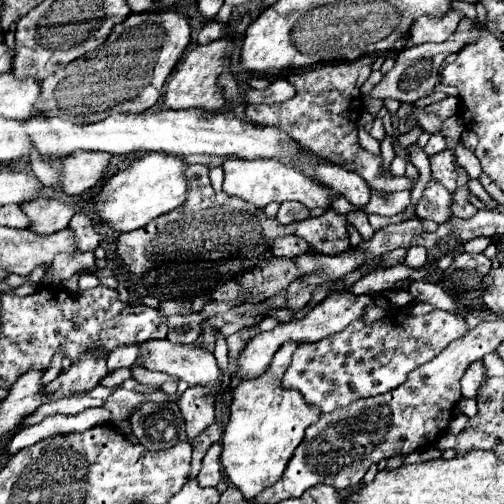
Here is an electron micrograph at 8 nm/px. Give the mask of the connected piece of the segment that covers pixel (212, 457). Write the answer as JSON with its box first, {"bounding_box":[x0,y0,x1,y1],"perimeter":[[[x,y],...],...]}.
{"bounding_box":[198,442,222,486],"perimeter":[[[216,442],[208,448],[204,460],[202,460],[202,470],[198,474],[198,484],[200,486],[216,486],[222,480],[222,468],[220,468],[220,452],[222,444]]]}

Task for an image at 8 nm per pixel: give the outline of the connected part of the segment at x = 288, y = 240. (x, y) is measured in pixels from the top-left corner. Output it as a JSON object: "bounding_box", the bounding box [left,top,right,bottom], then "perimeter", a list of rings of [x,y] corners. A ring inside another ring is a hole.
{"bounding_box":[272,236,310,258],"perimeter":[[[280,236],[276,238],[272,248],[274,256],[278,258],[296,258],[308,250],[310,250],[310,244],[300,236]]]}

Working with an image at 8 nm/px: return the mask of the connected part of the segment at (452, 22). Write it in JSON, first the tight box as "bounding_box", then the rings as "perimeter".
{"bounding_box":[410,8,464,44],"perimeter":[[[452,8],[444,16],[420,16],[414,20],[414,24],[410,28],[412,42],[414,44],[426,44],[426,42],[440,44],[440,42],[448,40],[448,36],[454,34],[454,30],[458,28],[462,18],[464,18],[464,14],[454,12]]]}

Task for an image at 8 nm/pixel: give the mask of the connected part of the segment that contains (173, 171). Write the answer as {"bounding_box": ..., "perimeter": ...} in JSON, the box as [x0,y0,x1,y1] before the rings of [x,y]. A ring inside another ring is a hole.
{"bounding_box":[96,154,188,234],"perimeter":[[[146,154],[144,158],[136,160],[128,170],[116,172],[112,178],[108,178],[106,184],[100,186],[100,192],[96,196],[96,210],[102,222],[110,224],[112,230],[122,234],[142,228],[158,216],[182,206],[188,190],[184,170],[186,164],[180,158],[164,154]]]}

